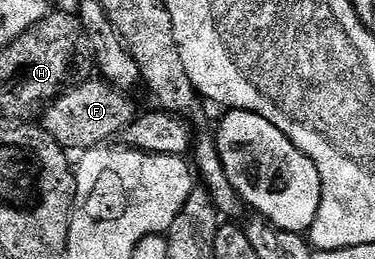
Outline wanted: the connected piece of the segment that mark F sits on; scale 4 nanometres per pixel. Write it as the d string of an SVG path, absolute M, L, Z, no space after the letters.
M90 80L75 86L68 94L56 98L45 107L39 118L42 130L57 141L66 152L84 152L104 147L113 137L124 135L125 129L139 113L139 107L132 102L130 95L116 90L104 80Z

